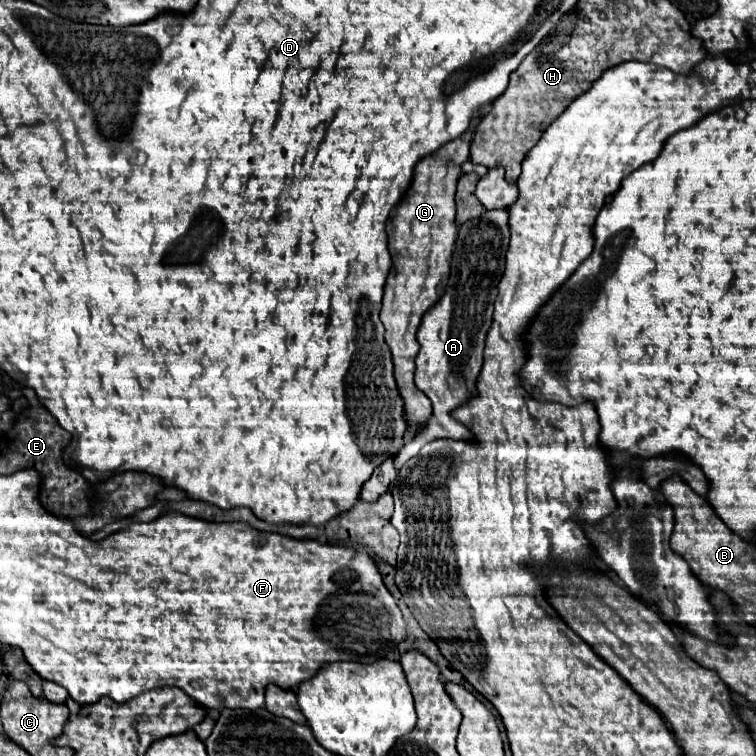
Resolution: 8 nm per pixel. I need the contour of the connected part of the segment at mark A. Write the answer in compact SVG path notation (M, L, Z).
M484 211L480 217L466 221L458 229L446 291L440 301L424 313L418 327L420 353L416 357L416 387L426 393L426 397L432 401L434 411L426 427L418 431L414 439L406 443L397 454L394 465L398 469L432 439L470 437L468 429L454 417L450 417L450 411L476 393L474 381L482 369L484 339L492 323L492 305L498 293L498 281L504 271L508 241L508 211Z

